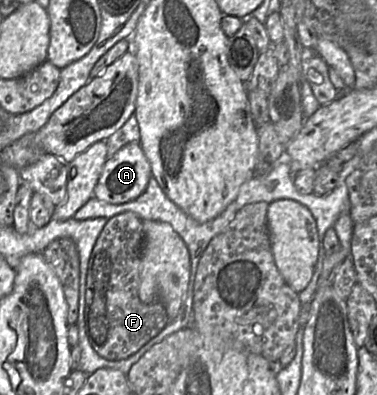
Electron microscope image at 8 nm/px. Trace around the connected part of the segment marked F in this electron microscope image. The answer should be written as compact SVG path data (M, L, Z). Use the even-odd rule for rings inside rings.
M123 212L108 219L89 259L85 331L94 351L107 360L133 355L168 323L166 309L160 301L144 303L138 295L143 245L143 220L133 212Z

